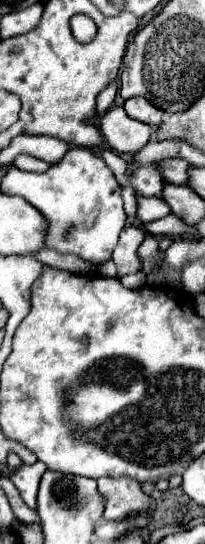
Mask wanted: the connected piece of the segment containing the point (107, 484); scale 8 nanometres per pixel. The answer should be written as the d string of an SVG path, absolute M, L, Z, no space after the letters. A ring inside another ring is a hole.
M99 478L97 488L105 496L105 520L123 520L129 514L149 508L149 494L133 478Z

